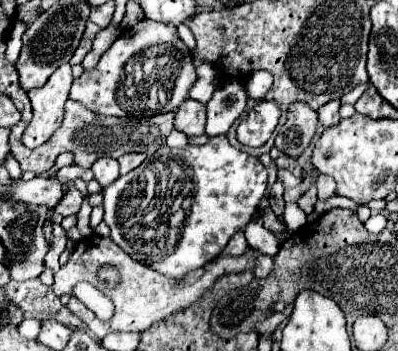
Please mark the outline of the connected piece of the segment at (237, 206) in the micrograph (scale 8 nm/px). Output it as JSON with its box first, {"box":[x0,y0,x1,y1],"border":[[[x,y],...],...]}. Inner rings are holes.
{"box":[103,135,267,281],"border":[[[227,135],[213,137],[207,145],[189,145],[185,149],[171,149],[163,145],[149,155],[129,175],[121,175],[117,183],[105,187],[103,221],[111,229],[111,239],[133,259],[153,267],[167,279],[181,281],[187,273],[201,269],[205,263],[219,257],[237,229],[243,229],[267,189],[267,169],[257,157],[251,157],[231,147]],[[169,231],[177,231],[177,239],[169,239]]]}

